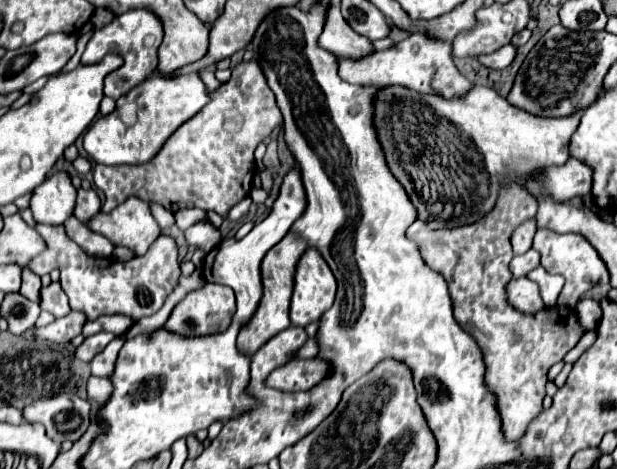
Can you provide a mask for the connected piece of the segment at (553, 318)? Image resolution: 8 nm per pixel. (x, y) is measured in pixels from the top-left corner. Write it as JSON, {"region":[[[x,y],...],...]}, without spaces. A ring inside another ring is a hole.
{"region":[[[505,183],[499,189],[493,211],[471,225],[431,231],[421,221],[415,221],[407,231],[407,235],[411,235],[411,239],[419,245],[427,265],[449,281],[455,317],[477,339],[485,353],[485,381],[487,387],[497,393],[503,417],[503,435],[507,441],[523,437],[527,425],[541,413],[549,367],[559,363],[585,335],[577,311],[571,307],[555,305],[537,313],[521,313],[507,301],[505,287],[507,281],[513,279],[509,269],[513,259],[509,239],[513,229],[533,215],[535,197],[515,183]],[[449,255],[457,257],[455,263],[449,263]]]}

